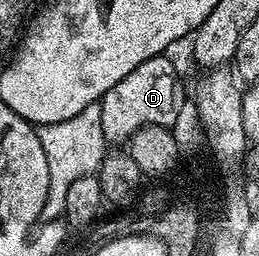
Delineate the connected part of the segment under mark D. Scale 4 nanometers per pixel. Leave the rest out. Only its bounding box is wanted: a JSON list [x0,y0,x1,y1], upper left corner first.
[100,56,186,147]

